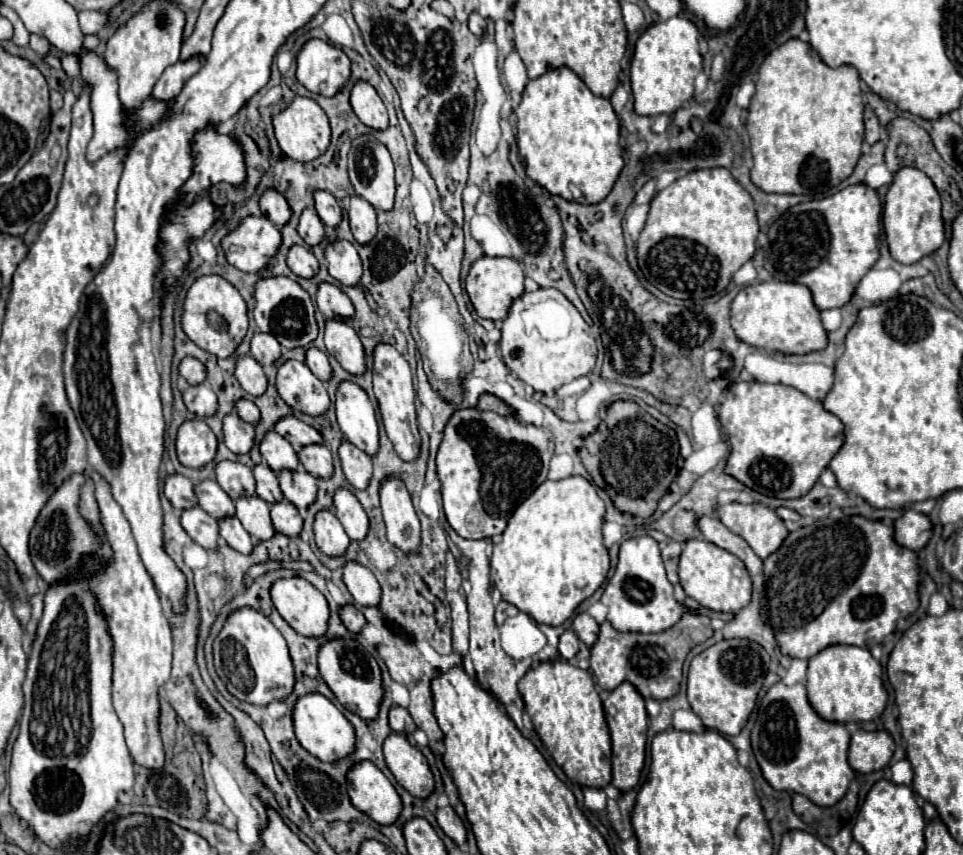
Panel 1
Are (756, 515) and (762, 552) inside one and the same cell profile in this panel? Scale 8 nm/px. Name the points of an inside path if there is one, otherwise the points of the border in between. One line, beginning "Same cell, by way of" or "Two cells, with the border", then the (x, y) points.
Same cell, by way of (759, 534)

